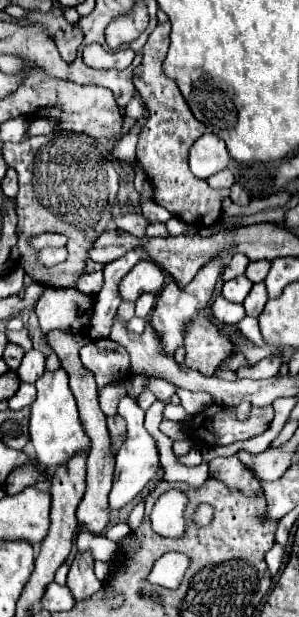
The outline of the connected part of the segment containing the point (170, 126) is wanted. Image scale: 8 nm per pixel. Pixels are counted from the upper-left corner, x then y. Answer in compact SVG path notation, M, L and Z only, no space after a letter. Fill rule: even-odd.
M158 25L156 31L150 33L148 43L142 47L142 63L134 69L134 85L136 91L140 93L146 109L148 109L148 119L142 125L140 133L138 133L138 145L136 145L136 159L138 163L144 167L150 185L154 189L154 201L162 207L166 207L174 217L178 217L184 223L190 225L202 225L202 227L210 227L216 221L220 221L222 217L222 199L230 195L230 189L212 189L206 181L198 179L196 175L192 175L190 167L188 167L188 151L192 147L192 143L202 137L206 133L206 127L190 113L182 93L178 91L178 85L174 85L174 81L170 81L164 73L162 73L162 61L168 53L168 35L170 35L170 25Z

